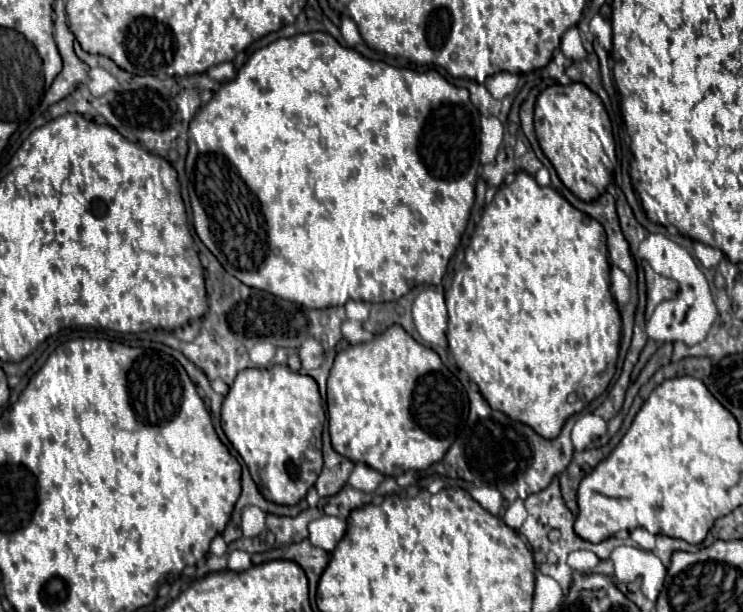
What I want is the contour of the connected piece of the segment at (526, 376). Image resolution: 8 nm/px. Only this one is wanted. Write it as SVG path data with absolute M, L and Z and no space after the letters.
M518 173L512 183L502 185L496 191L492 203L484 207L482 221L478 223L474 237L470 241L470 247L465 251L462 267L458 269L450 289L445 293L445 301L448 311L446 337L456 365L462 371L466 371L468 377L480 387L482 397L488 401L492 409L506 413L514 421L530 425L544 439L554 439L560 433L564 421L570 415L580 413L588 403L592 403L598 395L602 395L614 377L622 321L620 321L616 303L610 295L610 261L608 261L608 245L604 237L604 227L596 219L574 209L556 189L540 187L534 181L534 177L528 173Z

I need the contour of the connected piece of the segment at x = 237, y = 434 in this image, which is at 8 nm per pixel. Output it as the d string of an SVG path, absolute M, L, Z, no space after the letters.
M272 365L268 369L244 369L238 373L234 385L222 403L222 429L232 447L244 459L252 479L256 481L264 499L278 505L296 505L314 487L322 471L322 429L326 413L318 385L312 377L290 371L286 365Z

